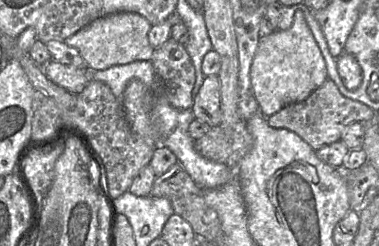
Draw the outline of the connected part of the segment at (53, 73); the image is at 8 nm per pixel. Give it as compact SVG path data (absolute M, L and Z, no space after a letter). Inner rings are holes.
M50 60L43 65L46 76L73 94L79 94L91 80L91 70Z

